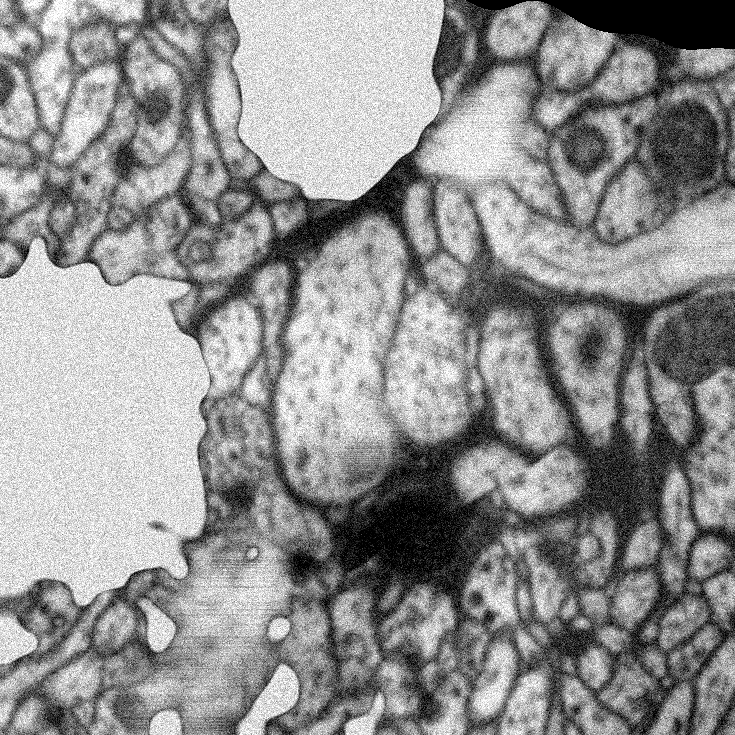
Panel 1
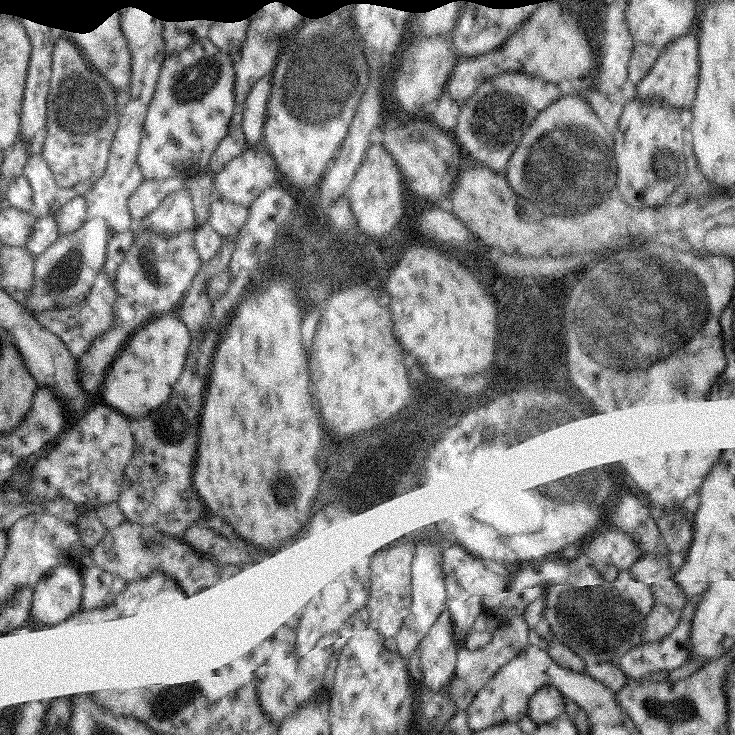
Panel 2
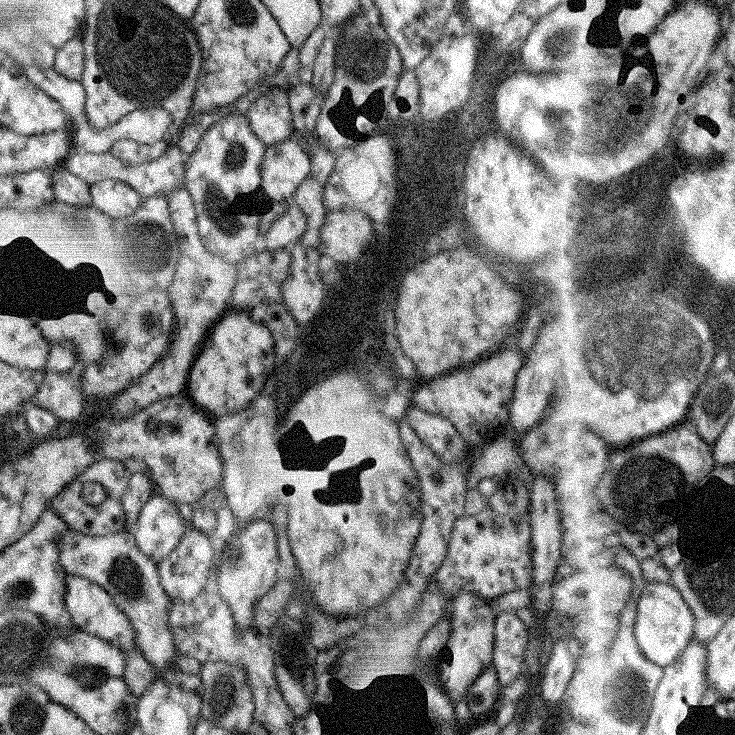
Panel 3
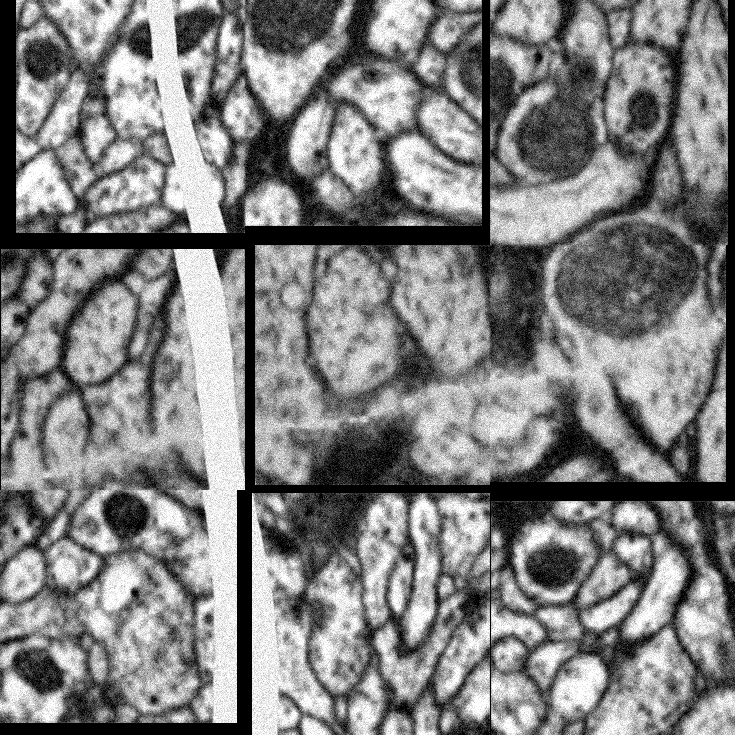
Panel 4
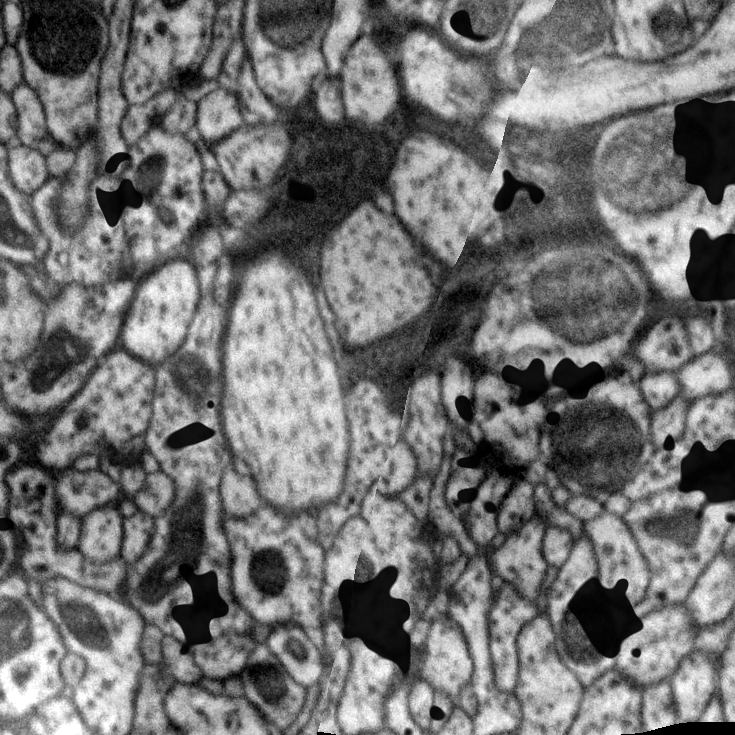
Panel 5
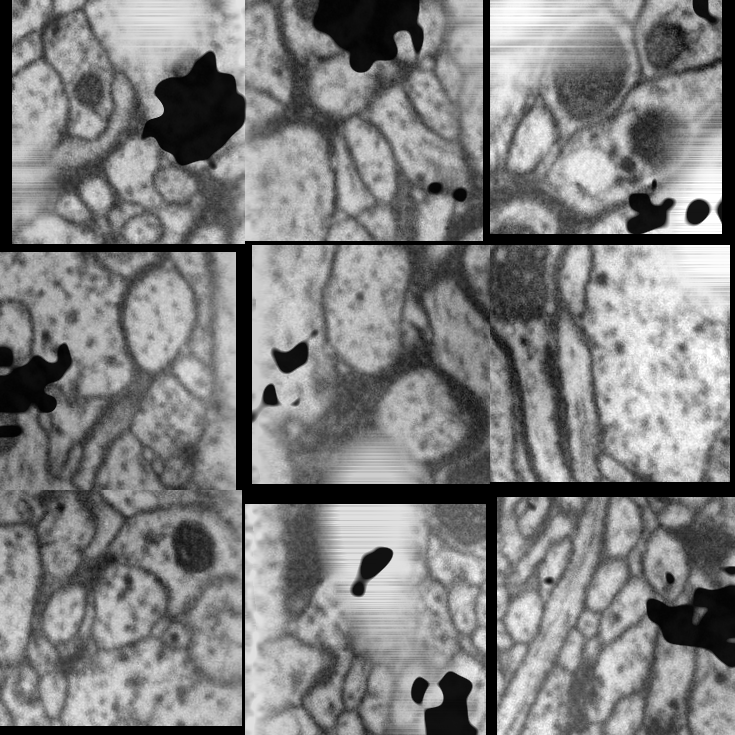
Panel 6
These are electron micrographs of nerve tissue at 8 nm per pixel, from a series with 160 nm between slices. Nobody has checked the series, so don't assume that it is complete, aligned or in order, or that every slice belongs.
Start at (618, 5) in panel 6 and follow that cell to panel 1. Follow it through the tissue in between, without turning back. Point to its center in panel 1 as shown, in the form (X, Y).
(734, 85)

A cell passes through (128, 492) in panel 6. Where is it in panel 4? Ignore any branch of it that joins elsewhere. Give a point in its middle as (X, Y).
(26, 460)

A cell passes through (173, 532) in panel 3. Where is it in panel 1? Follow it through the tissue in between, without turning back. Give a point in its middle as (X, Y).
(116, 629)

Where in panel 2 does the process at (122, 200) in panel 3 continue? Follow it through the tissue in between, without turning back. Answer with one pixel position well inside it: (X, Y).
(13, 226)

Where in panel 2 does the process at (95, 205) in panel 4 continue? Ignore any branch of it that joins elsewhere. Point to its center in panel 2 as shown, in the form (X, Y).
(175, 215)

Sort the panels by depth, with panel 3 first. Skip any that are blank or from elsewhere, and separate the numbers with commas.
3, 5, 2, 4, 1, 6

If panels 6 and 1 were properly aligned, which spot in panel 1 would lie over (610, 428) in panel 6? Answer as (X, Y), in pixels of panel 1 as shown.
(691, 497)

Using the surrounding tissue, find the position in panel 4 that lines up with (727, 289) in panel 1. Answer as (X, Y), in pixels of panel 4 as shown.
(623, 234)

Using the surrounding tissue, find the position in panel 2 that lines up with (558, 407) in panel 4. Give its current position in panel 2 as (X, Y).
(562, 496)

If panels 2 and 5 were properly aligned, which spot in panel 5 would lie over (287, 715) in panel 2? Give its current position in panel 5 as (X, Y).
(267, 594)

